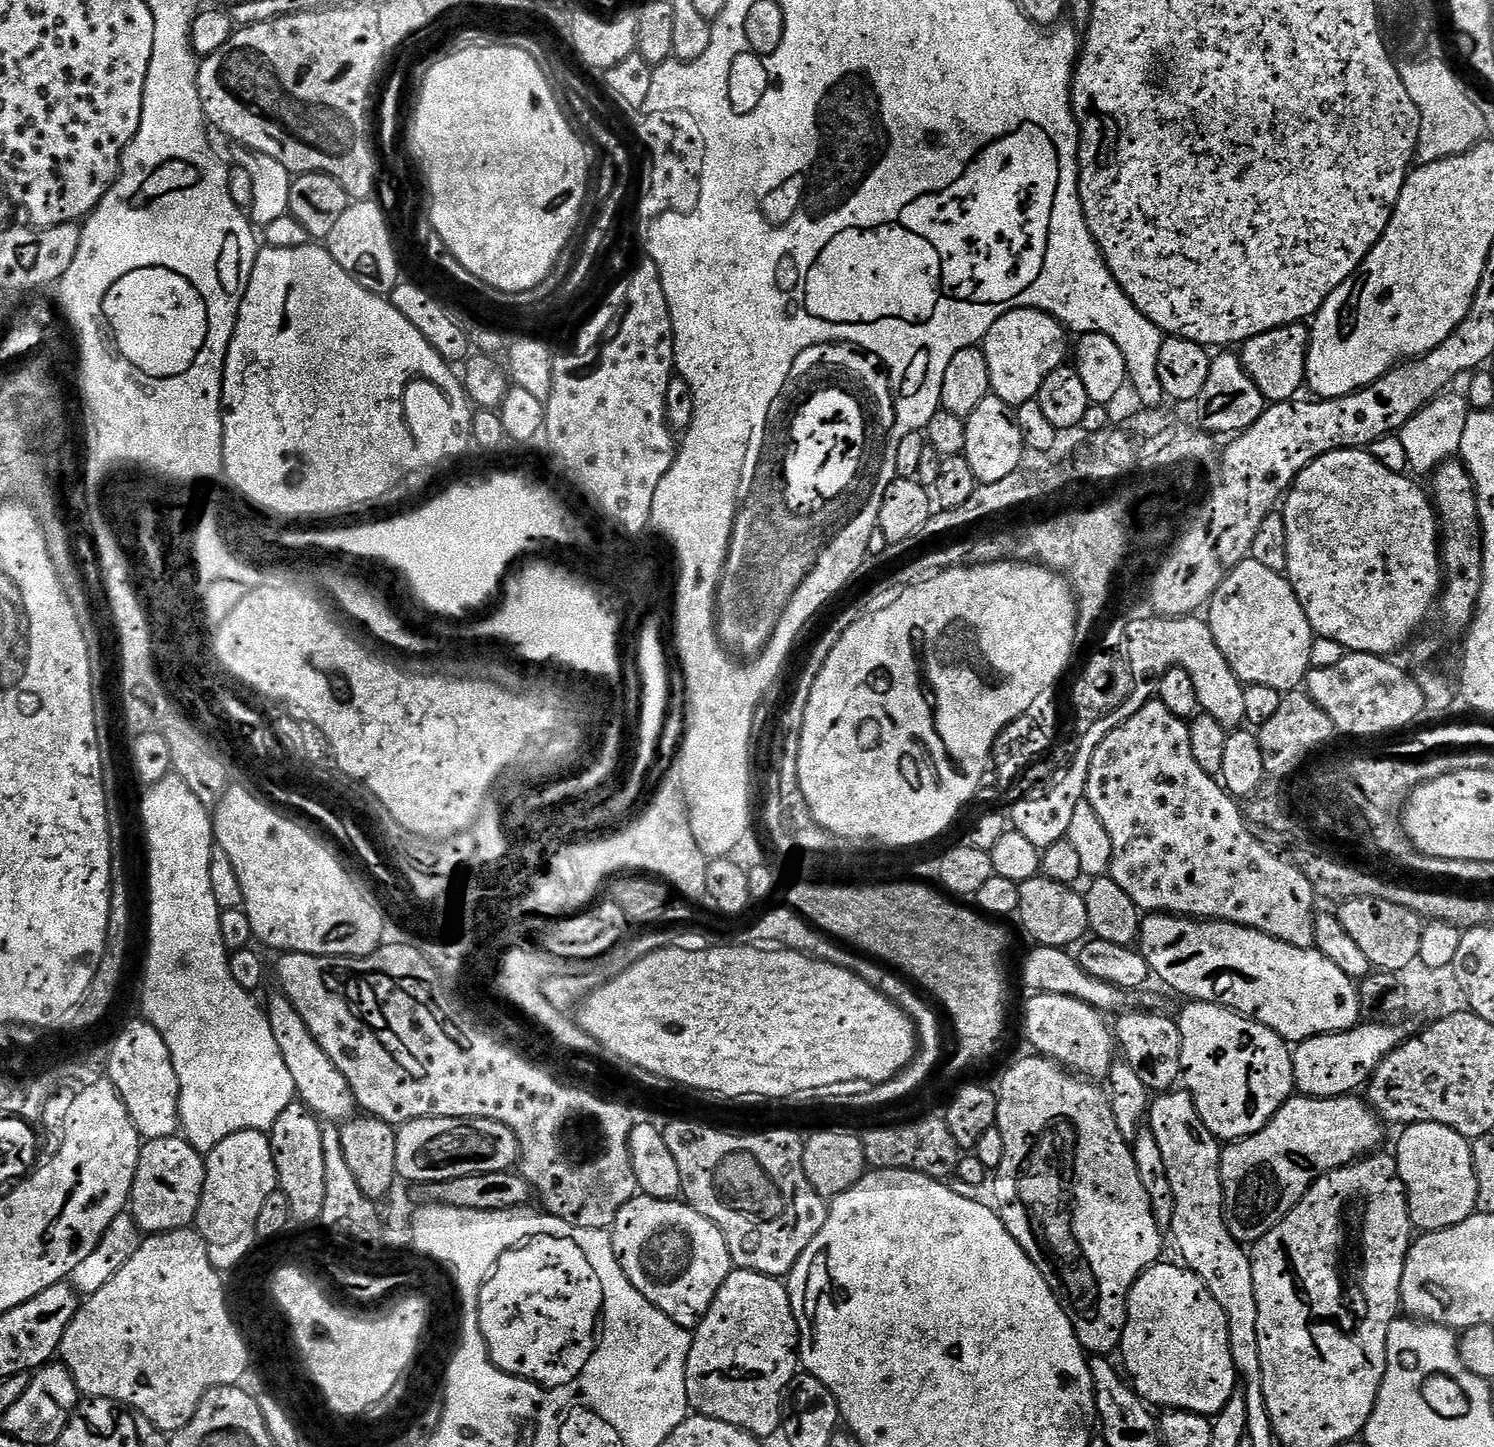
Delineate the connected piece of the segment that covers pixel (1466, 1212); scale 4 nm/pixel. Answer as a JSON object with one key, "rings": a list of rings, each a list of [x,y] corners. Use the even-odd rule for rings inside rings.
{"rings":[[[1410,1124],[1403,1129],[1394,1155],[1398,1174],[1408,1191],[1408,1213],[1413,1229],[1421,1233],[1458,1226],[1476,1212],[1478,1178],[1474,1174],[1472,1145],[1453,1128],[1441,1124]]]}

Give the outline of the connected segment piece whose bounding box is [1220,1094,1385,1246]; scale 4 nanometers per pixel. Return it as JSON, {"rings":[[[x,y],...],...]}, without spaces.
{"rings":[[[1299,1094],[1293,1095],[1292,1099],[1287,1100],[1281,1108],[1274,1114],[1274,1118],[1262,1130],[1258,1130],[1258,1134],[1248,1136],[1245,1140],[1238,1140],[1229,1143],[1227,1147],[1220,1153],[1220,1181],[1222,1182],[1222,1190],[1224,1191],[1224,1221],[1230,1230],[1230,1234],[1239,1244],[1251,1246],[1256,1241],[1261,1240],[1262,1237],[1274,1230],[1274,1226],[1278,1226],[1278,1222],[1282,1222],[1286,1218],[1286,1214],[1290,1214],[1292,1207],[1299,1202],[1300,1199],[1308,1192],[1308,1187],[1319,1176],[1326,1172],[1333,1172],[1339,1168],[1344,1168],[1348,1164],[1354,1163],[1355,1160],[1363,1160],[1365,1156],[1375,1153],[1376,1148],[1384,1140],[1384,1128],[1379,1116],[1368,1107],[1363,1099],[1359,1100],[1359,1095],[1349,1094],[1346,1096],[1326,1096],[1317,1098],[1314,1096],[1301,1096]]]}

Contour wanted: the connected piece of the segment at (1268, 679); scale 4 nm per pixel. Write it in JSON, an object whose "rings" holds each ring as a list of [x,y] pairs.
{"rings":[[[1246,559],[1220,583],[1220,588],[1212,596],[1206,608],[1206,621],[1213,632],[1214,641],[1222,650],[1233,674],[1242,685],[1274,686],[1282,694],[1299,689],[1305,683],[1312,668],[1310,662],[1310,646],[1314,633],[1294,590],[1290,586],[1287,575],[1266,570],[1266,566]]]}

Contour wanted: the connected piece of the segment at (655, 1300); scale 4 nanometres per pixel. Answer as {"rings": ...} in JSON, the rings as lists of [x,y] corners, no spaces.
{"rings":[[[637,1194],[630,1202],[626,1202],[626,1206],[622,1206],[622,1210],[618,1210],[618,1218],[610,1231],[614,1254],[634,1290],[638,1290],[638,1294],[642,1294],[642,1298],[649,1300],[658,1310],[662,1310],[664,1316],[669,1316],[673,1324],[683,1330],[695,1330],[706,1310],[710,1310],[710,1302],[714,1302],[722,1282],[726,1282],[734,1270],[726,1238],[718,1226],[714,1226],[710,1218],[698,1214],[698,1210],[694,1210],[687,1202],[679,1199],[659,1200]]]}

